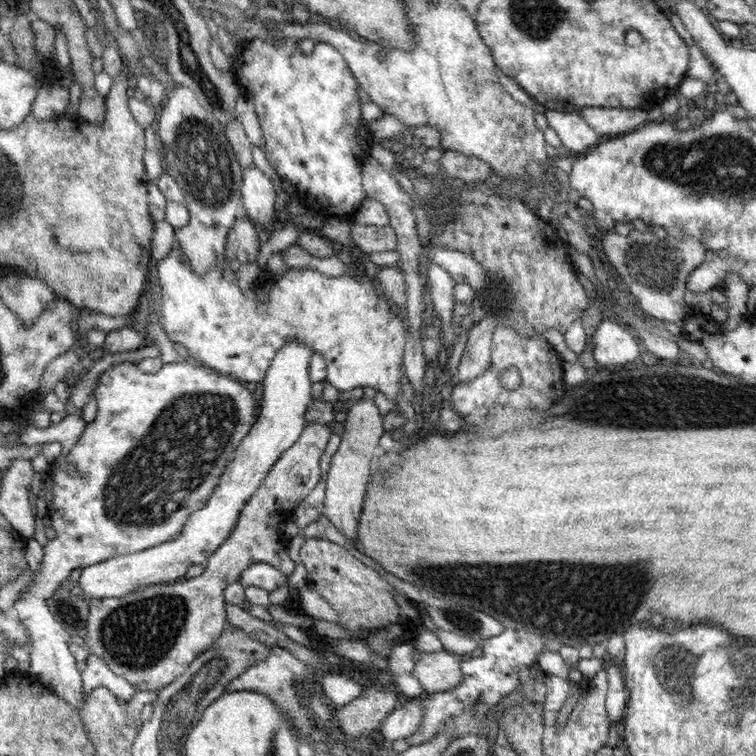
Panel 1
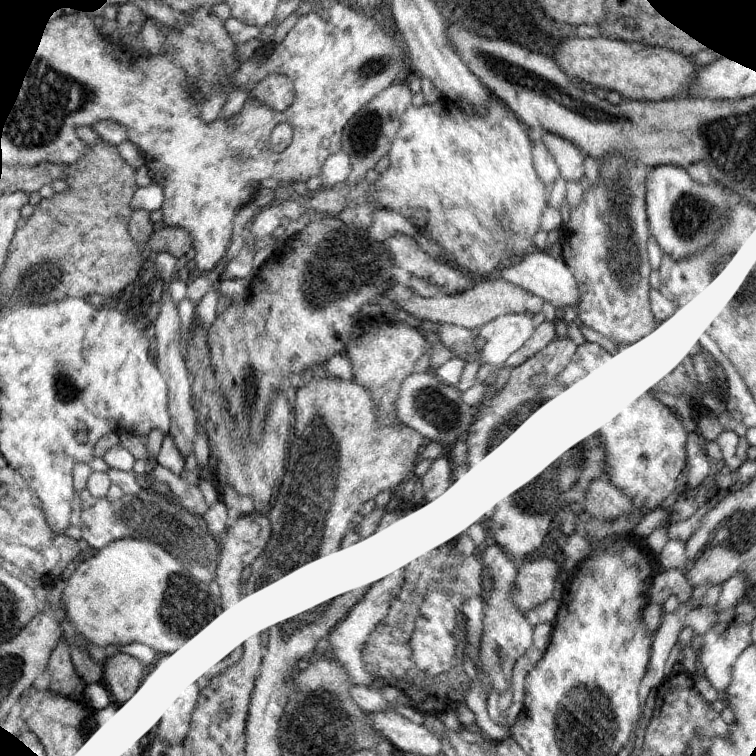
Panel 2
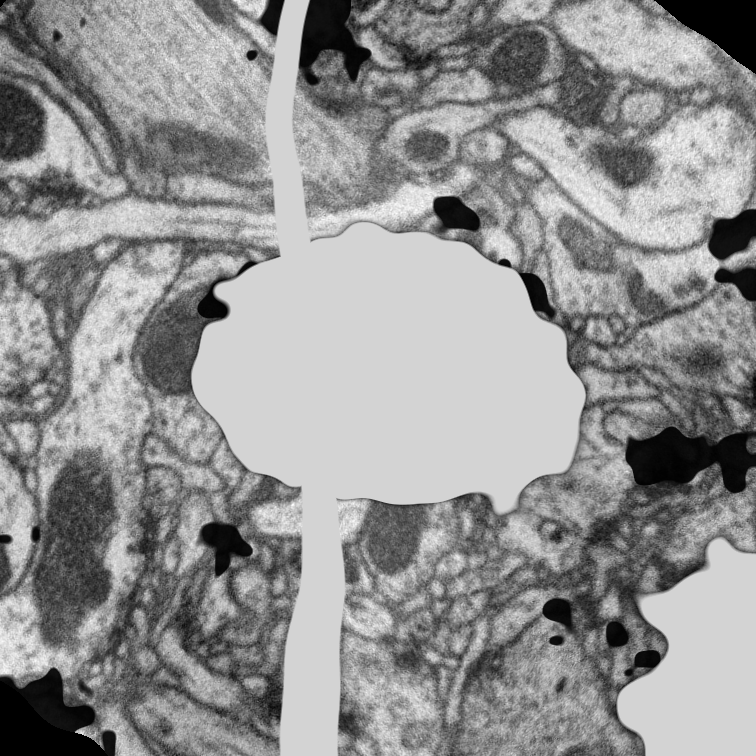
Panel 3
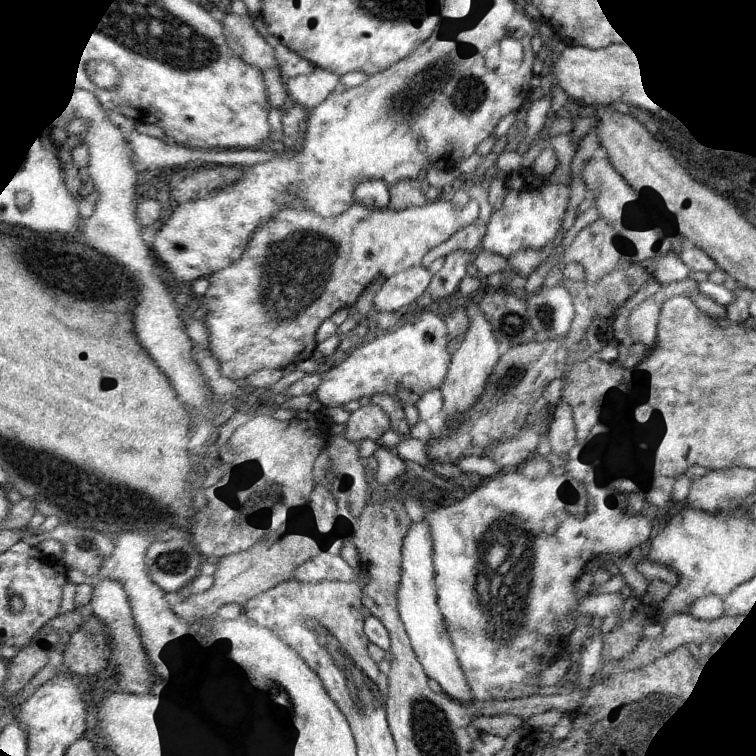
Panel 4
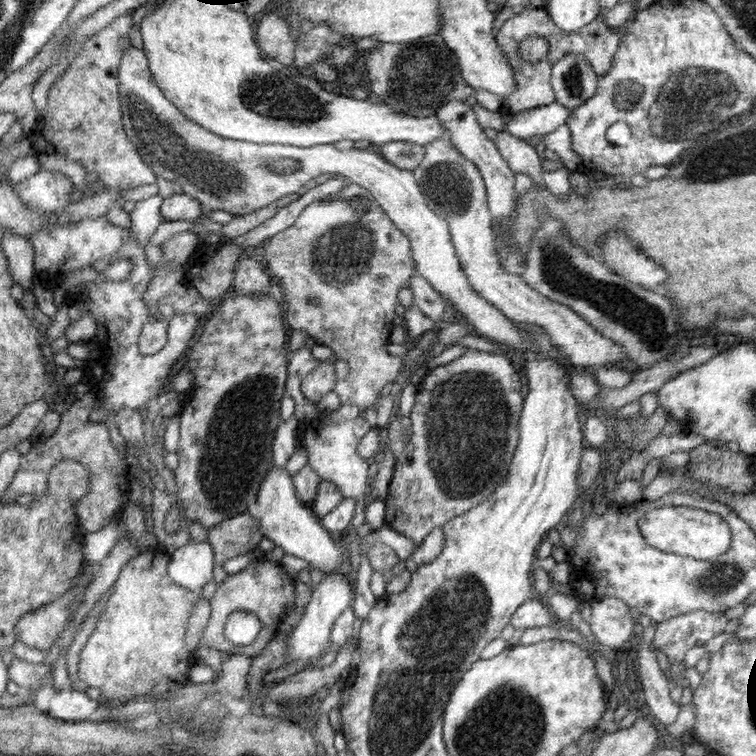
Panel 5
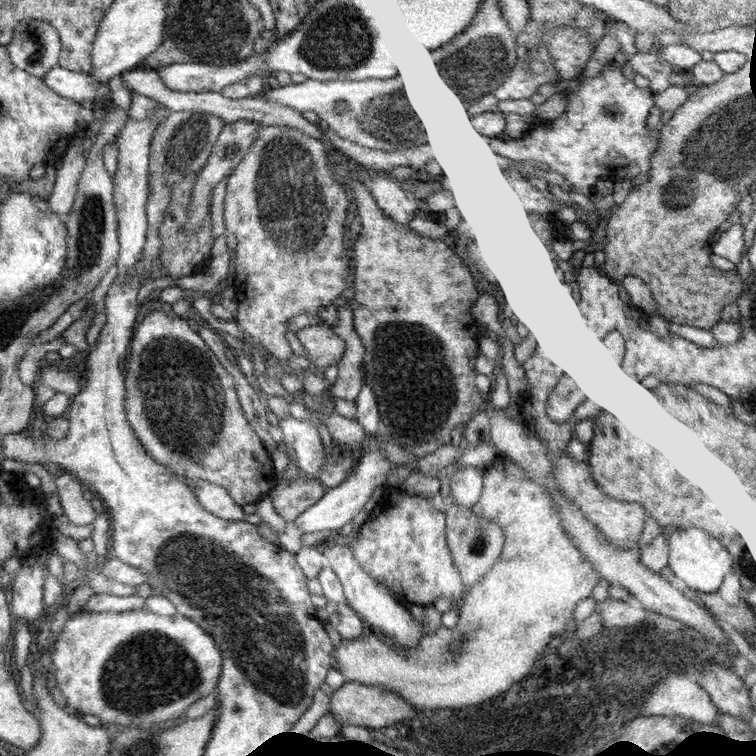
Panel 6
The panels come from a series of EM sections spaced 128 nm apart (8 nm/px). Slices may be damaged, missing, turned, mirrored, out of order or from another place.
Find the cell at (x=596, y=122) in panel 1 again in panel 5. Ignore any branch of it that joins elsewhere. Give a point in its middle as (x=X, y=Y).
(x=610, y=620)

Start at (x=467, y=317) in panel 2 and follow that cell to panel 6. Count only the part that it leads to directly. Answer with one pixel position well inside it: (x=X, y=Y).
(x=291, y=500)

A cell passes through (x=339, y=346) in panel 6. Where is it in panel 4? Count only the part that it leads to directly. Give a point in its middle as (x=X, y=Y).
(x=370, y=421)

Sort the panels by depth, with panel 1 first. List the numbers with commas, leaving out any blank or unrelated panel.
1, 4, 3, 5, 6, 2

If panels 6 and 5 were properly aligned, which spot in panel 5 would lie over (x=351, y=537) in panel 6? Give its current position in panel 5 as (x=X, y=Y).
(x=316, y=585)

